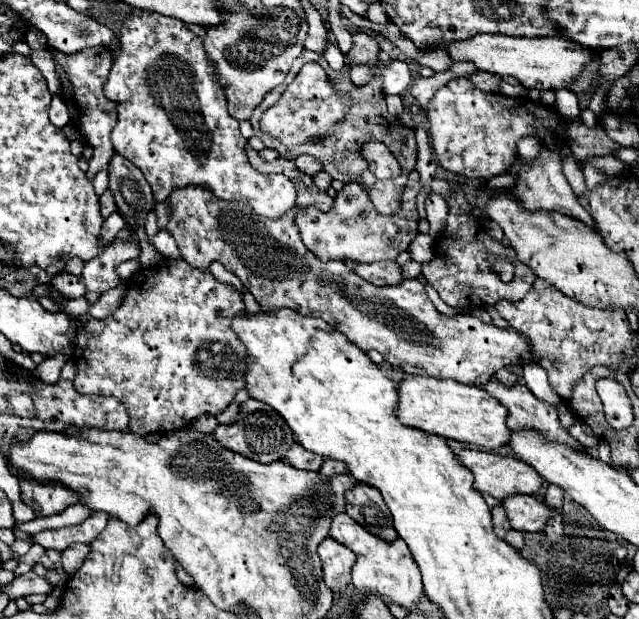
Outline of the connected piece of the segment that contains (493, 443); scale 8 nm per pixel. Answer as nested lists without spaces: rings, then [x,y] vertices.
[[[405,376],[399,382],[399,402],[397,418],[405,426],[419,428],[429,434],[439,434],[449,440],[483,446],[495,450],[509,440],[509,428],[505,426],[507,408],[499,404],[479,386],[465,386],[453,382],[451,378],[423,378],[423,376]]]

